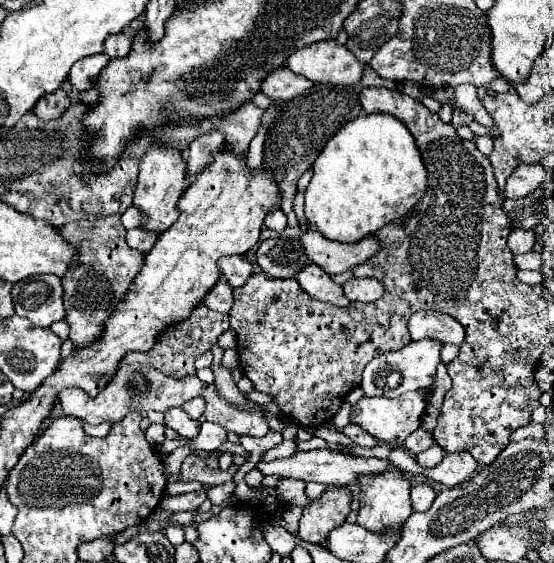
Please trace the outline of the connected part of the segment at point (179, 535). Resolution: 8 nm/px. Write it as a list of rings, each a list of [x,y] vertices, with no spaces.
[[[171,524],[169,528],[165,528],[165,536],[169,538],[169,542],[171,542],[173,546],[181,544],[181,542],[185,540],[185,532],[183,532],[183,526],[179,526],[179,524]]]

